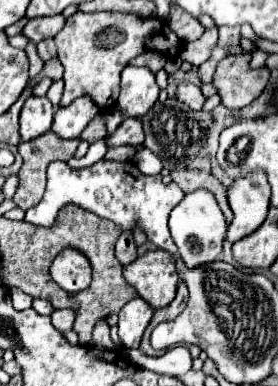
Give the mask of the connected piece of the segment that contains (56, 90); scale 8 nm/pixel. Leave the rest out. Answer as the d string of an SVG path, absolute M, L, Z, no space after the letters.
M56 79L52 83L52 87L48 89L48 93L46 93L46 97L58 107L58 103L60 103L60 97L62 97L62 89L64 89L64 81L62 79Z

